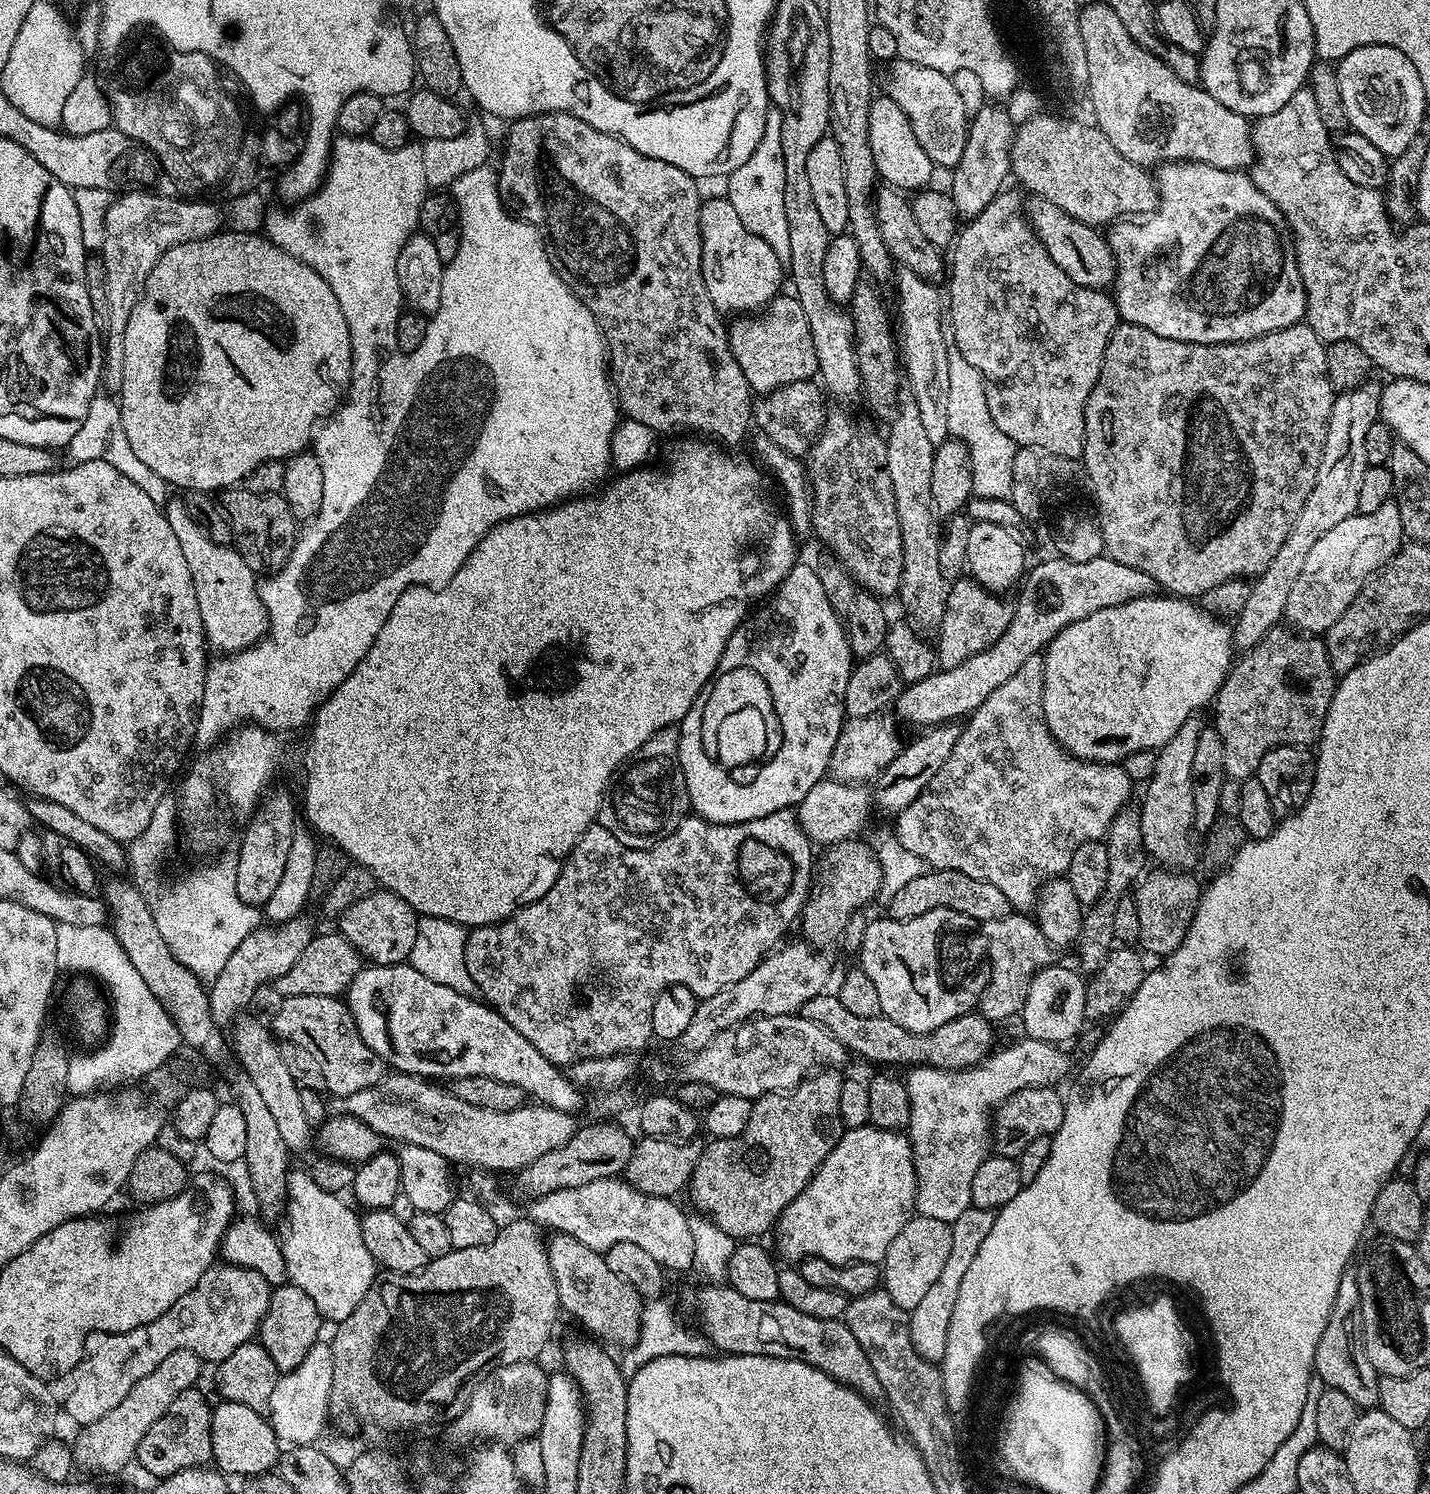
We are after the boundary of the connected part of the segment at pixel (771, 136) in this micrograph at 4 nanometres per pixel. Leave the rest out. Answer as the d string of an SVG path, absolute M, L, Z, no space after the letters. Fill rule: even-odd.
M770 114L766 118L766 130L750 158L738 166L738 170L728 173L726 177L728 192L726 199L734 206L742 226L750 234L758 234L762 242L774 250L780 261L790 258L790 234L786 227L786 206L783 206L782 194L786 190L786 166L782 158L782 118L779 114Z

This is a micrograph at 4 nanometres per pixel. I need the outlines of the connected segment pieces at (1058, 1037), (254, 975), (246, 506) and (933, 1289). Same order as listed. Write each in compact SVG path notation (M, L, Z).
M1051 964L1036 972L1028 987L1026 1002L1020 1015L1027 1039L1060 1046L1074 1037L1077 1039L1085 1029L1087 983L1083 975L1075 967L1072 968Z
M301 914L281 924L256 928L246 938L242 938L238 950L234 950L226 966L222 966L222 974L218 974L218 978L211 981L208 988L209 1006L216 1025L231 1025L247 1009L244 1007L255 998L256 991L263 984L271 985L282 978L282 974L286 974L286 970L290 970L290 966L302 958L313 935L311 918L308 914Z
M236 486L225 491L218 503L228 520L228 532L240 557L257 574L271 574L279 570L290 558L296 545L298 521L290 514L290 506L283 495L267 492L250 492Z
M970 1207L962 1210L962 1214L958 1214L958 1218L951 1225L953 1237L946 1266L943 1267L934 1284L930 1286L930 1290L923 1295L922 1302L911 1310L908 1318L910 1342L922 1358L933 1362L943 1361L946 1354L946 1330L950 1330L950 1317L954 1314L954 1302L958 1302L958 1290L962 1287L962 1277L966 1275L970 1262L974 1262L974 1257L978 1255L978 1249L982 1247L986 1234L990 1234L990 1226L994 1226L995 1217L996 1212Z

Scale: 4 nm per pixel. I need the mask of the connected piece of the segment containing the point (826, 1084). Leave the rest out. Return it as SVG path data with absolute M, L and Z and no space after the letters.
M820 1070L811 1078L801 1080L795 1088L785 1093L768 1092L765 1096L756 1097L750 1110L750 1122L746 1122L746 1130L742 1130L742 1134L738 1134L734 1138L722 1138L721 1140L712 1138L707 1141L709 1144L705 1143L701 1147L698 1166L694 1166L694 1174L691 1180L688 1181L686 1189L687 1195L692 1195L692 1204L696 1207L693 1209L697 1213L707 1216L709 1220L714 1221L723 1232L730 1234L732 1239L737 1242L748 1242L753 1238L760 1238L760 1235L767 1228L769 1231L786 1210L786 1206L790 1206L790 1202L794 1202L794 1198L798 1198L798 1194L802 1194L802 1190L810 1182L812 1175L822 1166L826 1154L830 1154L833 1146L840 1141L840 1133L845 1131L846 1128L839 1114L839 1102L845 1079L845 1073L840 1073L840 1070Z

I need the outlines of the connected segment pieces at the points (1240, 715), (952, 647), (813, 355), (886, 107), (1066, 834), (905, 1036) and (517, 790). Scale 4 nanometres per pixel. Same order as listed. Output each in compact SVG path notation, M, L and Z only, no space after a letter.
M1277 626L1268 631L1244 656L1228 669L1228 676L1216 693L1214 726L1222 734L1222 762L1224 774L1230 780L1253 779L1262 758L1278 746L1312 746L1319 741L1330 710L1332 695L1338 683L1328 661L1328 647L1316 634L1301 634L1288 626Z
M971 578L951 581L938 629L940 637L934 640L937 665L940 668L953 668L958 666L958 662L966 662L966 658L974 658L974 654L994 646L994 642L1006 634L1006 626L1010 626L1012 605L1011 599L995 592L987 592Z
M777 294L759 314L744 314L733 324L727 325L728 345L738 362L742 366L742 374L746 374L746 382L753 393L763 394L773 392L782 386L790 386L792 382L811 380L820 371L818 353L814 351L814 334L810 334L810 322L806 318L806 310L796 301L795 295Z
M887 94L877 95L870 106L870 154L874 154L876 175L885 185L897 190L920 190L933 183L934 166L914 135L910 118L902 114L898 102Z
M1043 655L1031 656L1026 658L1026 662L1022 662L1022 666L1018 670L1014 670L1014 675L1007 682L1002 682L1002 686L998 686L998 690L994 690L994 694L990 694L990 698L986 698L986 702L982 702L982 706L978 706L976 712L967 717L966 723L960 729L958 742L954 742L954 751L951 752L950 758L946 758L942 770L938 770L938 774L934 774L934 778L930 778L930 782L924 787L922 794L918 794L918 798L914 798L914 802L910 802L910 806L906 806L895 817L894 837L902 846L910 850L910 853L924 859L929 869L958 870L958 874L966 874L970 878L990 882L990 886L998 886L998 890L1002 890L1002 894L1006 894L1013 909L1028 914L1035 909L1036 897L1039 896L1041 888L1049 880L1063 877L1067 873L1070 858L1074 858L1074 850L1078 850L1078 846L1082 846L1082 842L1094 842L1107 837L1114 818L1131 801L1128 799L1131 798L1132 791L1134 791L1132 779L1119 763L1096 764L1093 760L1079 760L1077 756L1069 754L1050 734L1044 717L1044 657Z
M821 994L810 998L799 1010L799 1015L814 1026L822 1026L849 1053L861 1056L864 1060L873 1060L876 1064L908 1064L907 1066L927 1066L941 1068L947 1072L957 1072L963 1068L975 1068L993 1051L996 1036L992 1033L993 1021L981 1016L979 1011L967 1012L964 1016L938 1026L926 1034L914 1034L902 1030L898 1022L890 1022L883 1014L874 1018L861 1018L842 1006L839 995Z
M704 438L681 440L684 441L673 450L665 472L660 468L652 468L653 466L635 468L633 472L617 475L615 477L617 480L609 479L595 494L581 494L571 500L553 504L550 508L541 508L538 512L527 512L521 516L503 520L501 524L496 524L484 535L482 542L478 542L478 546L474 546L470 558L462 562L458 574L454 574L450 582L446 582L440 588L427 586L407 588L398 598L398 602L394 602L394 610L390 610L386 622L382 622L382 630L378 630L366 658L362 658L362 662L358 662L358 666L354 666L350 675L329 694L323 704L317 707L310 721L312 733L308 736L308 749L304 752L304 772L308 777L304 780L303 819L305 816L313 824L311 827L317 837L336 844L352 862L370 870L370 874L374 874L377 885L381 889L398 894L398 898L410 902L412 909L421 917L433 916L449 919L450 922L458 923L467 930L481 928L487 924L499 924L500 921L507 920L512 915L512 904L516 904L516 896L520 896L520 892L528 888L528 880L532 880L532 868L536 868L536 856L540 856L540 852L571 852L582 838L584 831L597 823L604 791L612 781L612 775L616 773L616 769L628 757L633 756L650 737L658 734L658 730L679 725L690 710L690 706L694 706L706 682L716 675L716 667L726 650L726 642L730 642L734 630L749 615L753 605L776 591L782 578L786 578L786 574L790 574L790 570L798 562L798 556L796 556L798 537L792 531L792 522L782 511L781 505L779 508L772 501L772 496L764 485L765 473L751 459L748 461L744 456L731 456L728 453L731 451L725 450L719 443L709 442Z

